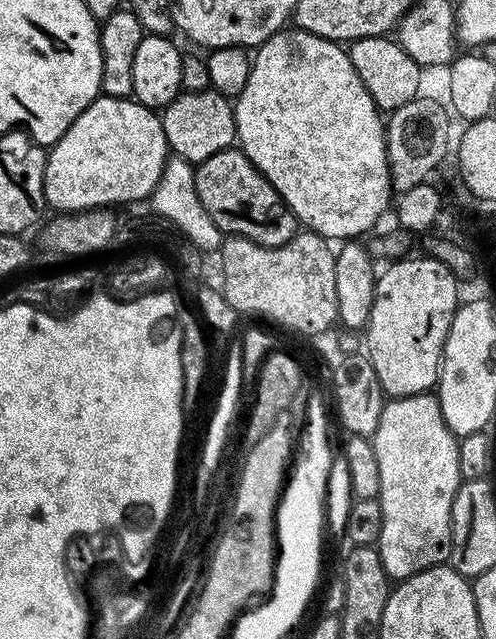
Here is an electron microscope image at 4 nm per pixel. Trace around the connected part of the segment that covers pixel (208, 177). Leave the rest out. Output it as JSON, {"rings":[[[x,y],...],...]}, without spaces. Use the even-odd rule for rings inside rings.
{"rings":[[[241,148],[222,149],[216,155],[210,156],[197,166],[195,175],[197,195],[210,218],[224,235],[243,236],[258,245],[281,244],[282,235],[278,227],[280,221],[275,215],[275,212],[280,209],[279,196],[269,180],[259,172],[255,165],[252,165],[249,157],[243,153]]]}

